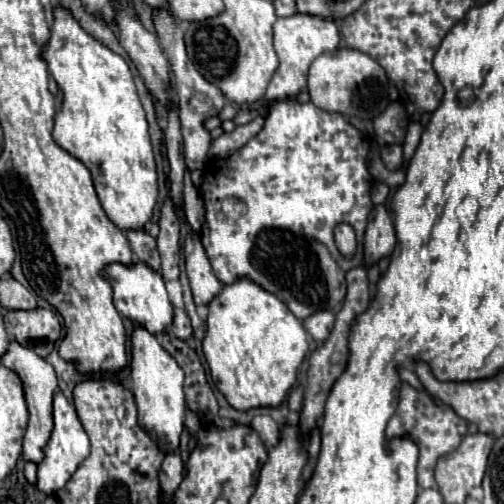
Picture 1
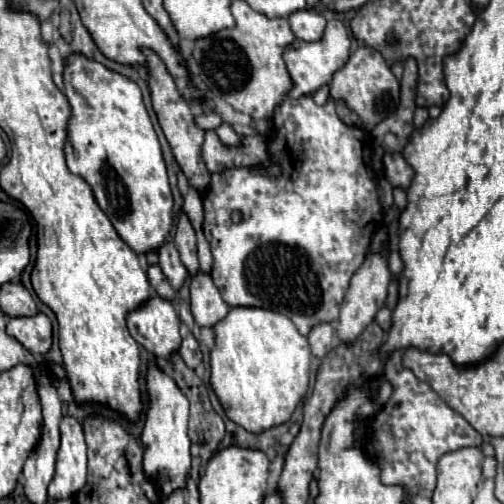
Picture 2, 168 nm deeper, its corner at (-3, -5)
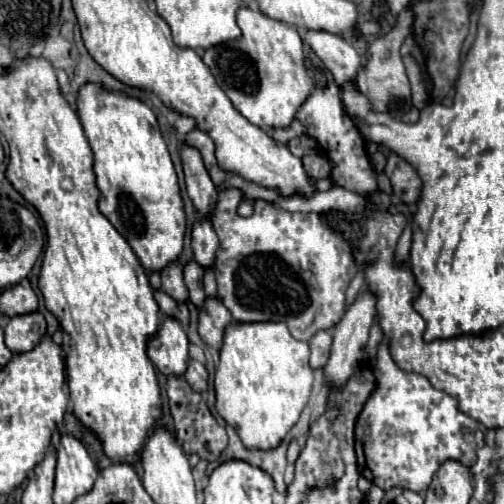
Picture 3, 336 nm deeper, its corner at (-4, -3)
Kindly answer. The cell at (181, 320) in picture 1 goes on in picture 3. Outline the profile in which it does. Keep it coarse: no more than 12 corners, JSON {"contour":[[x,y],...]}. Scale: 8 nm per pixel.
{"contour":[[190,359],[184,373],[196,391],[206,391],[208,373],[200,361]]}

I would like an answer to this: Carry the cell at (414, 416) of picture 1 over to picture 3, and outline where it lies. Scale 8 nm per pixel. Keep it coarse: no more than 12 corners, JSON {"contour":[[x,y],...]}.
{"contour":[[378,345],[356,423],[370,483],[426,493],[474,465],[478,421]]}

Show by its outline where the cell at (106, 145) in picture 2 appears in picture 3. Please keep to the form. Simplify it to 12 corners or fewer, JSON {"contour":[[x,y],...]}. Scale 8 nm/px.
{"contour":[[78,91],[98,209],[146,271],[182,253],[176,171],[152,109]]}

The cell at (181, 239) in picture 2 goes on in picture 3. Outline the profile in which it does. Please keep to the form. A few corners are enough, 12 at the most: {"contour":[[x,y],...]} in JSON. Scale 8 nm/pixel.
{"contour":[[192,259],[184,265],[190,299],[200,307],[206,299],[202,267]]}

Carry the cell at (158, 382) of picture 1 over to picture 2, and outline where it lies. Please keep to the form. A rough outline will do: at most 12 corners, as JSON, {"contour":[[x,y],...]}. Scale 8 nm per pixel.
{"contour":[[155,363],[143,469],[165,501],[191,471],[189,401]]}

